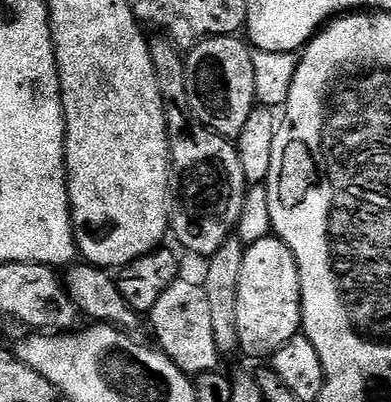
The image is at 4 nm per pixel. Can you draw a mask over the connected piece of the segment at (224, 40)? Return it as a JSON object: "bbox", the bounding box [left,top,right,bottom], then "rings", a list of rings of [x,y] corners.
{"bbox":[185,36,258,140],"rings":[[[237,36],[206,38],[192,47],[185,58],[185,87],[191,112],[195,112],[195,116],[206,128],[230,140],[239,137],[243,132],[243,124],[247,124],[247,116],[251,116],[251,112],[258,105],[255,70],[252,68],[253,50],[244,41],[241,43],[239,39],[240,37]]]}

